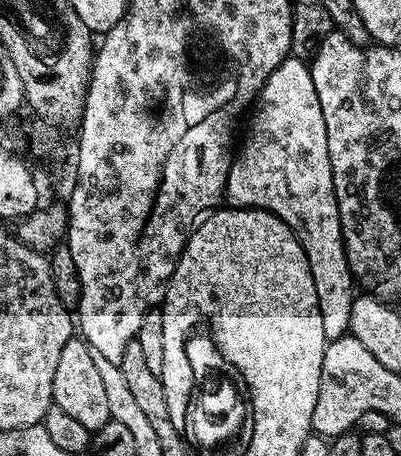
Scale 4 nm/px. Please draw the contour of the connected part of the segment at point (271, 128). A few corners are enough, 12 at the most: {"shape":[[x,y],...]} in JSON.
{"shape":[[309,64],[265,80],[224,199],[307,254],[326,341],[355,281]]}

